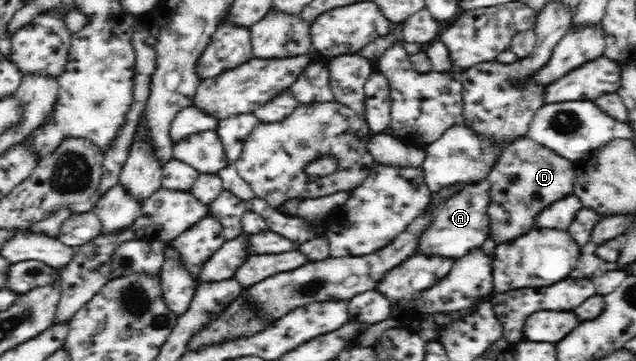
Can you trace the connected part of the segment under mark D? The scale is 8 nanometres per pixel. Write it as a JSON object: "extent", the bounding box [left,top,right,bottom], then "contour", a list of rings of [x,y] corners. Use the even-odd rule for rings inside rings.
{"extent":[487,138,575,245],"contour":[[[521,138],[506,146],[488,177],[492,186],[491,205],[487,210],[490,216],[489,238],[498,245],[529,233],[541,209],[571,195],[575,174],[572,161],[532,139]]]}

